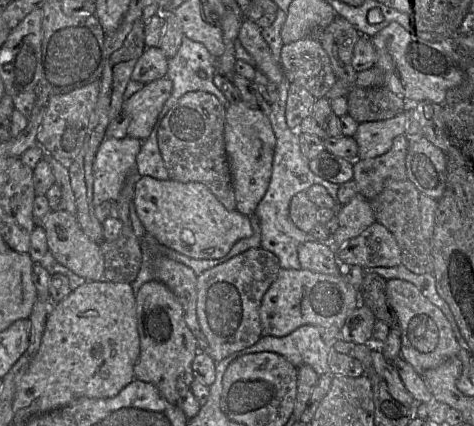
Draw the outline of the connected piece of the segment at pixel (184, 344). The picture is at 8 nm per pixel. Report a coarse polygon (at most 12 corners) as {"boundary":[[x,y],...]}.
{"boundary":[[163,283],[135,297],[134,378],[176,405],[199,352]]}

